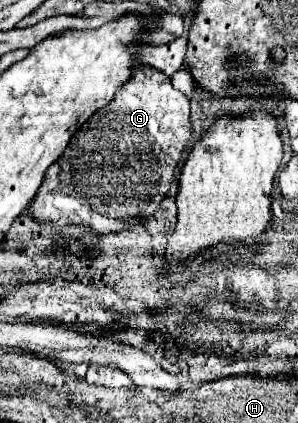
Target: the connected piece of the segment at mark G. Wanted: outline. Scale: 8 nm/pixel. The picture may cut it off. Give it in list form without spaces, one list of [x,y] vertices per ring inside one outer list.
[[[139,63],[113,101],[83,123],[61,159],[47,169],[29,205],[29,215],[41,225],[51,223],[55,231],[65,225],[81,225],[99,237],[151,217],[167,197],[175,167],[191,145],[189,113],[189,99],[173,89],[171,79],[155,67]]]

